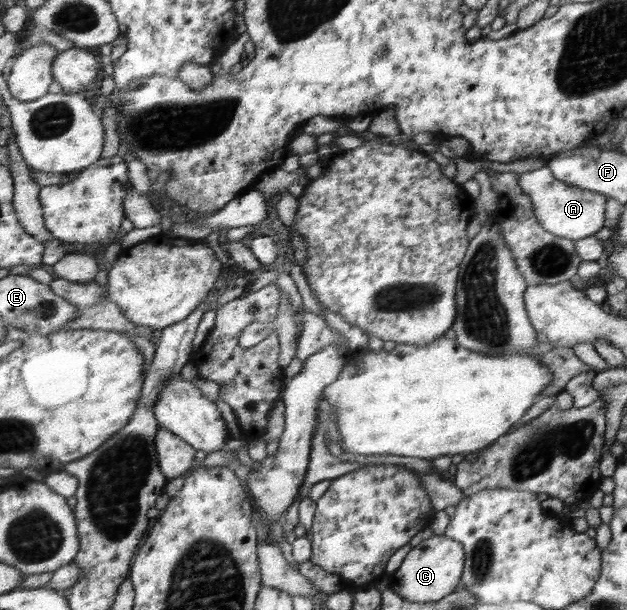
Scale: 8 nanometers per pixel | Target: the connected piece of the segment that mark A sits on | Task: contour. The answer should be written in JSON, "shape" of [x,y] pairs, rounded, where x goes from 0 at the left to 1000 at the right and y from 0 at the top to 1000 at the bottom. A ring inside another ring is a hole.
{"shape":[[[872,270],[834,285],[829,290],[829,305],[848,325],[848,343],[860,369],[882,385],[909,393],[925,393],[952,382],[965,366],[965,330],[968,321],[943,310],[927,310],[920,303],[907,303],[885,290]]]}

